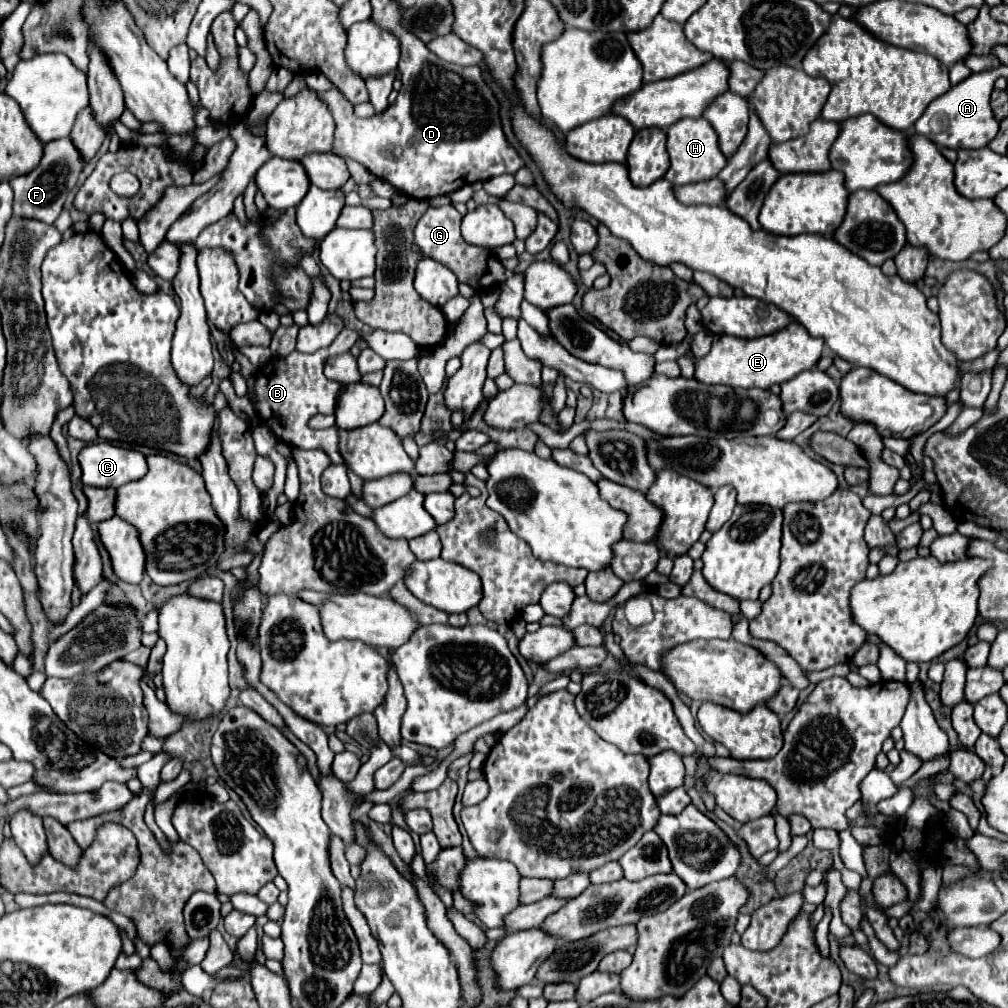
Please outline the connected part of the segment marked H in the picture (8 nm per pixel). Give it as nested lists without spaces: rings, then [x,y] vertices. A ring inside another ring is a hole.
[[[688,118],[688,120],[678,120],[672,124],[672,128],[666,130],[668,134],[668,154],[670,154],[670,168],[666,172],[666,180],[670,184],[692,184],[692,182],[702,182],[718,176],[718,172],[726,166],[726,156],[718,148],[718,136],[714,128],[710,126],[708,120],[704,118]]]

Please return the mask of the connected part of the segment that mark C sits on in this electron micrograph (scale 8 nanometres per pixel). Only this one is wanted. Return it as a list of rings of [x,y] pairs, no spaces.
[[[108,442],[86,444],[78,460],[82,466],[82,484],[96,488],[120,488],[148,472],[146,458],[140,452]]]

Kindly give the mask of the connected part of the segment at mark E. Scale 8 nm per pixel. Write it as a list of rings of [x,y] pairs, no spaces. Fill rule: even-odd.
[[[790,322],[786,328],[762,336],[762,338],[734,338],[716,336],[712,350],[702,360],[696,360],[694,378],[704,384],[726,384],[734,388],[762,388],[768,390],[772,384],[782,384],[798,372],[812,370],[824,350],[824,340],[814,338],[800,322]]]

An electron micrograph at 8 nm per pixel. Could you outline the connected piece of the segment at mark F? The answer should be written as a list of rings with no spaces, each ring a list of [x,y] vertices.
[[[60,138],[44,144],[44,156],[34,172],[10,180],[10,186],[14,188],[14,214],[54,224],[64,208],[68,194],[76,188],[82,170],[84,160],[80,160],[80,152],[76,152],[72,138]]]

